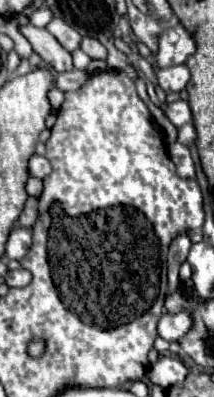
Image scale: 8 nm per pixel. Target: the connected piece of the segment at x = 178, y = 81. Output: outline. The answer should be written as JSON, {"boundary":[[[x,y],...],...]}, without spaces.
{"boundary":[[[185,64],[157,70],[157,82],[165,92],[181,92],[189,82],[189,68]]]}

